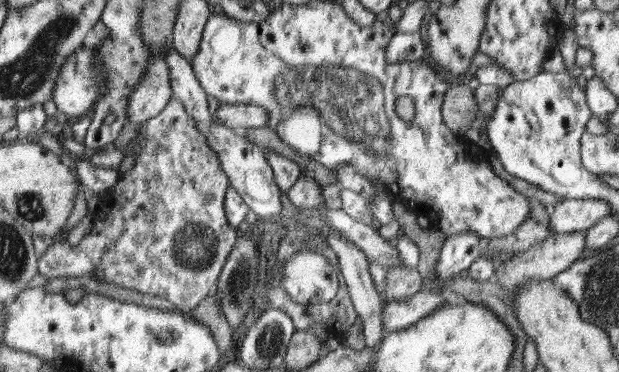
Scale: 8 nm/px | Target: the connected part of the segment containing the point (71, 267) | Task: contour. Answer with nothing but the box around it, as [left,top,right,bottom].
[39,97,236,313]

